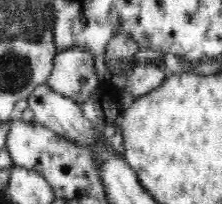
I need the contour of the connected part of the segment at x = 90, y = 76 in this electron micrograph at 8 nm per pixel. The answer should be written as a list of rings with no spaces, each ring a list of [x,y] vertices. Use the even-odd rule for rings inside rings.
[[[76,45],[56,54],[46,83],[53,91],[74,99],[78,104],[91,99],[91,95],[101,89],[92,54]]]

